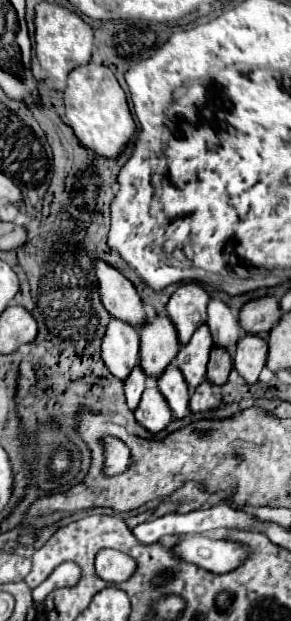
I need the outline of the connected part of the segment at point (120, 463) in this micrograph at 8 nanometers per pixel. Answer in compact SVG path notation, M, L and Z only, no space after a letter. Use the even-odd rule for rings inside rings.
M107 438L105 440L105 448L107 448L107 460L105 460L107 476L115 476L115 474L125 472L125 468L131 462L131 454L129 454L127 446L121 444L121 440Z

